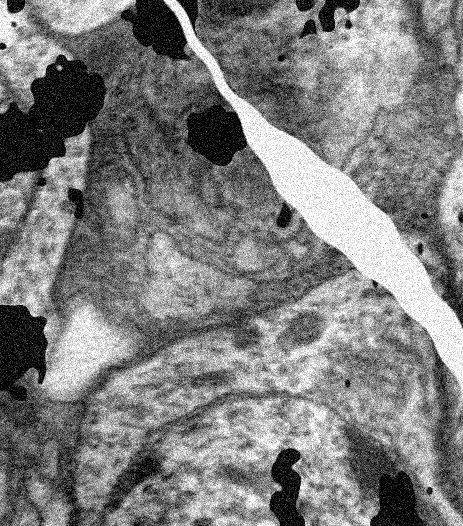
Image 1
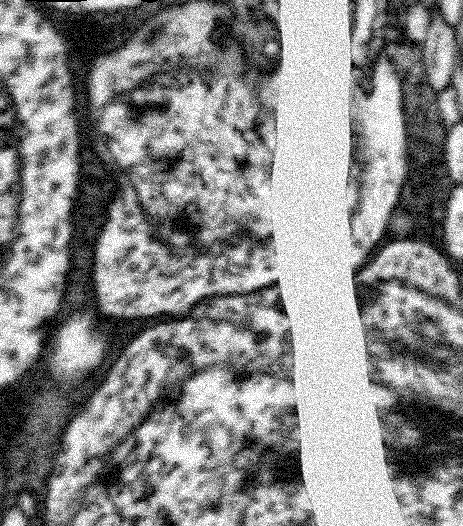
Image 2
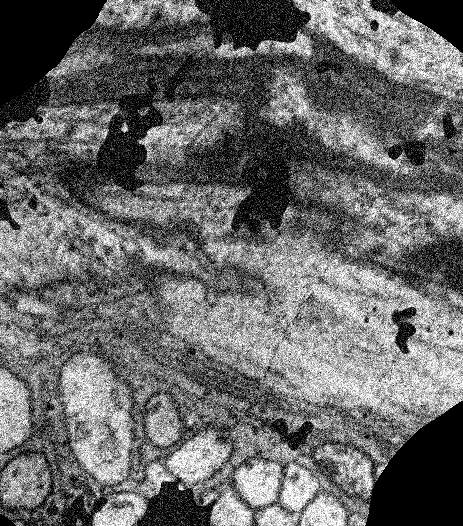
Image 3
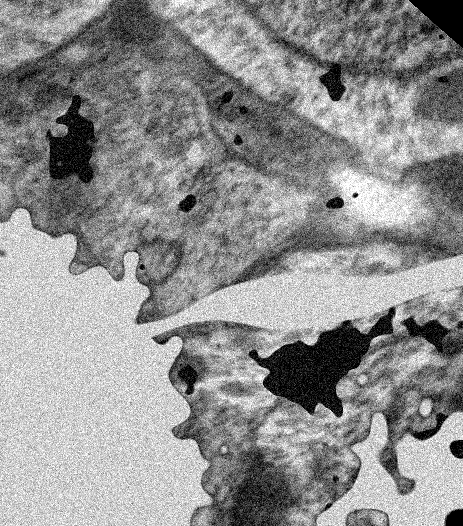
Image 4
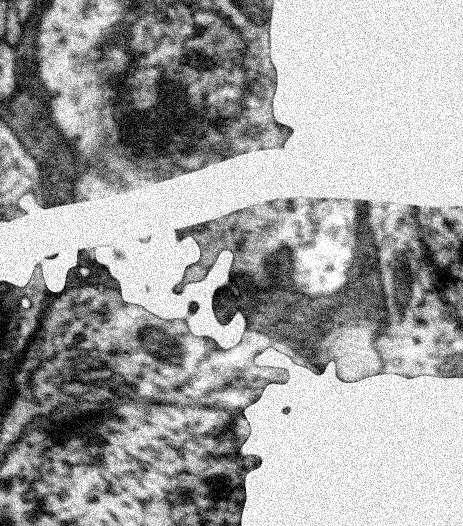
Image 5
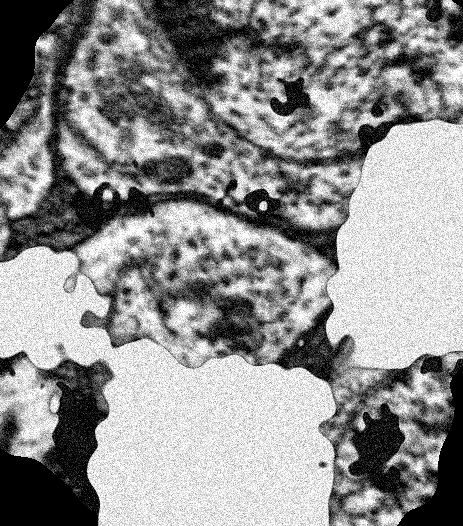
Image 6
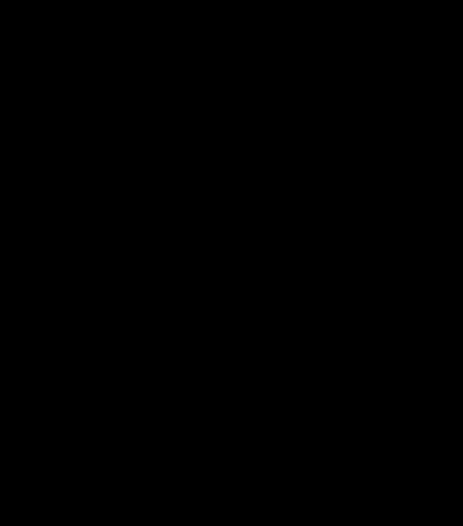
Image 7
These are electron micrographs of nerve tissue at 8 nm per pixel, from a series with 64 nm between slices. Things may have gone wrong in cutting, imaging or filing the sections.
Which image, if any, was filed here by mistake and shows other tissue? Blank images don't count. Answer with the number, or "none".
3

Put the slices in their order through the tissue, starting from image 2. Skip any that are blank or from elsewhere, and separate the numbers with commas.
2, 6, 4, 1, 5

